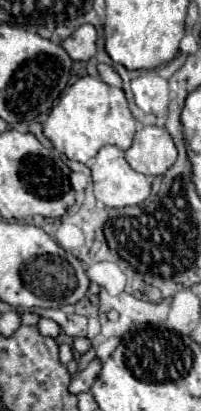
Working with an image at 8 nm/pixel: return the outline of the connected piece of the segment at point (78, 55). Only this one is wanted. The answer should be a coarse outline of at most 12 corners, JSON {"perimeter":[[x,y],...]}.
{"perimeter":[[81,25],[63,49],[73,61],[95,55],[97,31]]}

